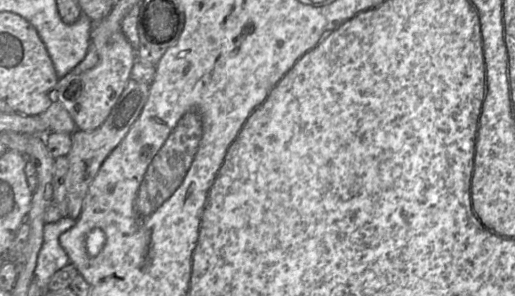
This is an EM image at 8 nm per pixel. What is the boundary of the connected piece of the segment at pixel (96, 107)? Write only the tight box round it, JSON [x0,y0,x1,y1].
[58,19,137,131]

